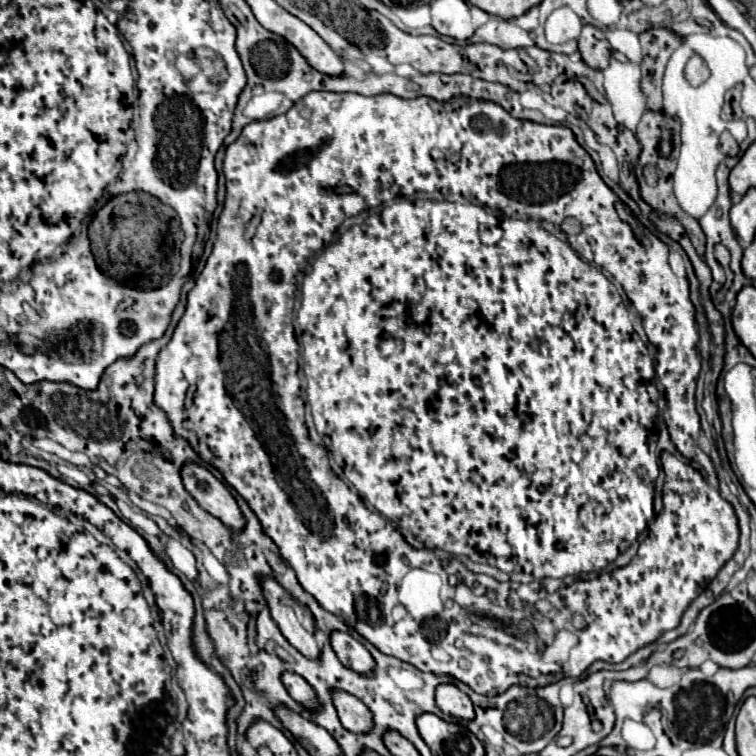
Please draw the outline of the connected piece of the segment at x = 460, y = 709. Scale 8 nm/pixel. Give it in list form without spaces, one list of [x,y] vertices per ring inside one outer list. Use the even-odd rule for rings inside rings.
[[[440,684],[436,688],[436,704],[440,706],[442,712],[450,716],[458,716],[466,720],[474,718],[474,708],[472,708],[470,698],[454,684]]]

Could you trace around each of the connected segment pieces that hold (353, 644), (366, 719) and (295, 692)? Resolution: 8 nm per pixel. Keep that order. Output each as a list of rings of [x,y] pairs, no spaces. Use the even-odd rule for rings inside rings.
[[[336,630],[334,634],[330,634],[330,646],[336,652],[338,660],[346,668],[352,668],[358,674],[370,674],[372,672],[374,658],[350,632]]]
[[[334,690],[332,702],[342,726],[348,728],[350,732],[360,734],[372,728],[372,712],[366,708],[366,704],[362,704],[352,694],[346,694],[344,690]]]
[[[282,672],[282,684],[286,686],[288,694],[296,702],[306,706],[308,710],[316,710],[318,708],[318,698],[316,698],[314,690],[310,688],[310,684],[302,676],[298,676],[294,672]]]

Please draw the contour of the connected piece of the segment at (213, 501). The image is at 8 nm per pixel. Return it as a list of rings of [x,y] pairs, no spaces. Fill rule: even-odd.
[[[186,462],[180,470],[180,476],[186,490],[206,512],[220,518],[226,526],[234,530],[244,528],[244,516],[240,514],[236,500],[230,496],[228,488],[218,478],[212,476],[210,470],[206,470],[200,464]]]

